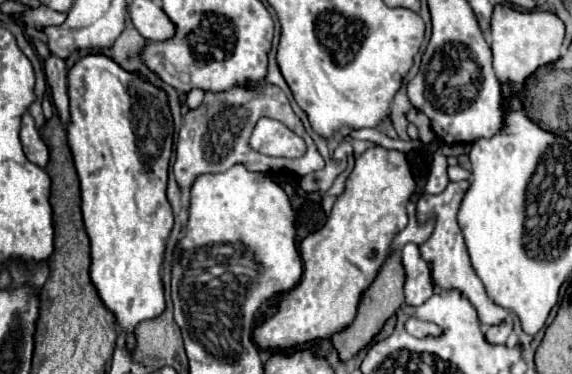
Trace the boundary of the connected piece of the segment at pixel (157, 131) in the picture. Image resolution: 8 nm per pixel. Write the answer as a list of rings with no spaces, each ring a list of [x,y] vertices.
[[[85,54],[67,72],[69,124],[67,140],[79,174],[81,211],[91,240],[91,282],[103,304],[115,314],[123,328],[127,348],[135,348],[133,328],[141,320],[159,316],[165,310],[159,270],[165,242],[173,228],[173,210],[167,202],[167,168],[173,150],[173,116],[165,90],[147,82],[139,72],[123,70],[111,56]]]

